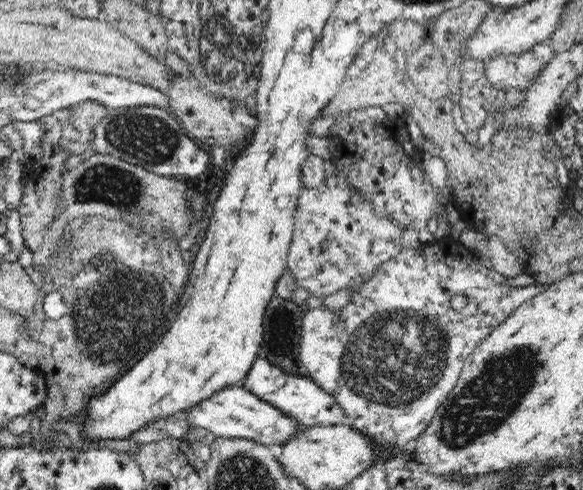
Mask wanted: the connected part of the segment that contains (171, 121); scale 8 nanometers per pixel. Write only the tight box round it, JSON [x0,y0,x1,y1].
[84,106,211,183]

